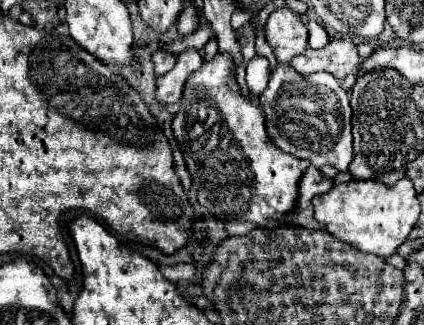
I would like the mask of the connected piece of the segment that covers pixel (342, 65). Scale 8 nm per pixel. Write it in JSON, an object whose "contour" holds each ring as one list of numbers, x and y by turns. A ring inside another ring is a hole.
{"contour":[[329,41,323,49,307,49,297,55,289,65,301,73,309,75,315,71,327,71,337,77,343,89,351,89,357,79,357,67,363,59,357,55,355,45,349,41]]}

